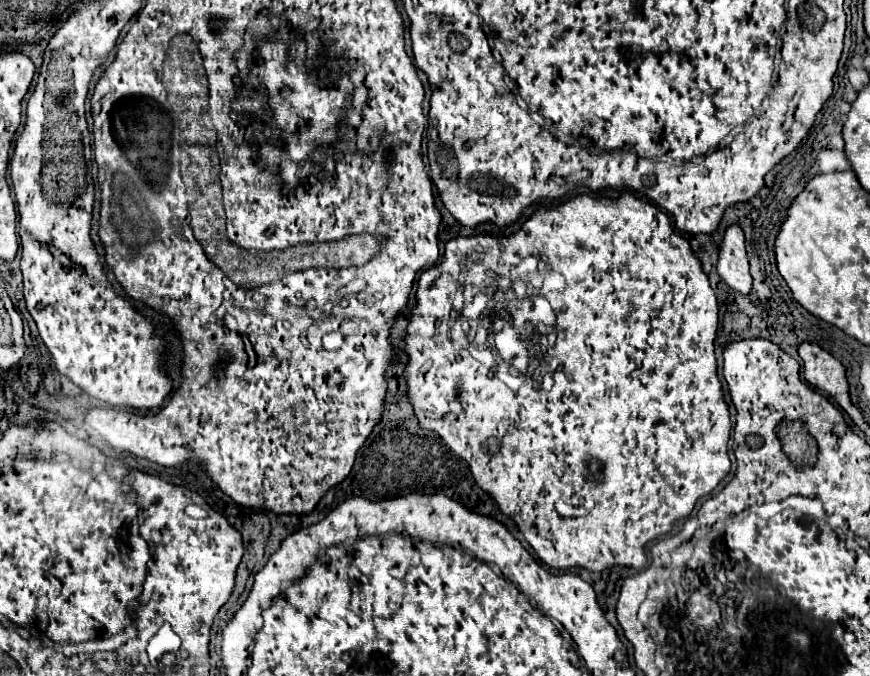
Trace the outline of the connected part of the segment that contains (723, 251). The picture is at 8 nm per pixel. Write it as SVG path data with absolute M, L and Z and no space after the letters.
M738 224L728 226L728 230L724 234L724 242L720 246L718 274L730 288L738 290L740 294L752 292L752 276L750 276L750 268L748 268L744 232Z

